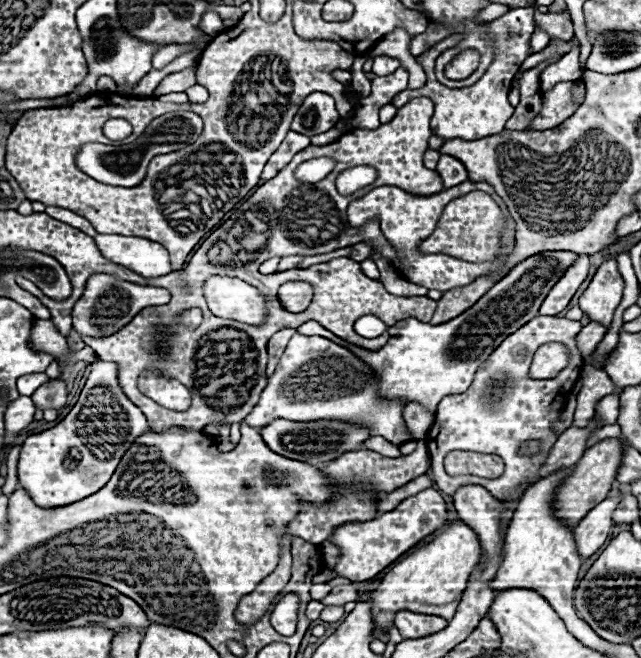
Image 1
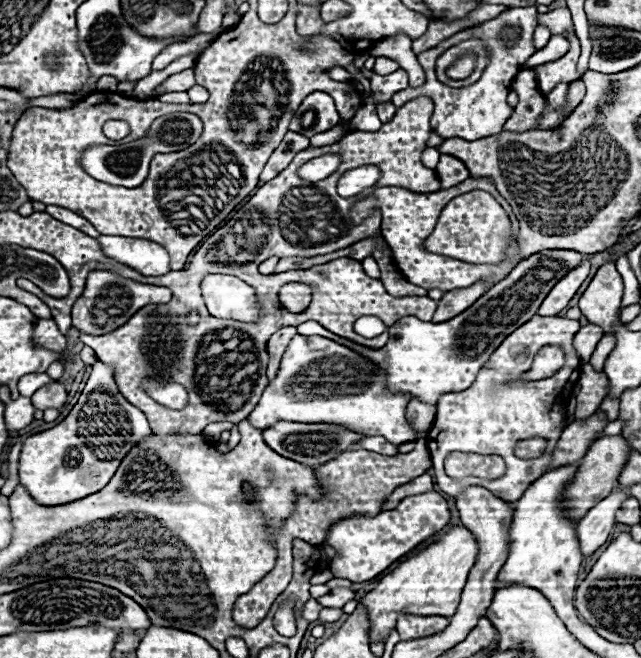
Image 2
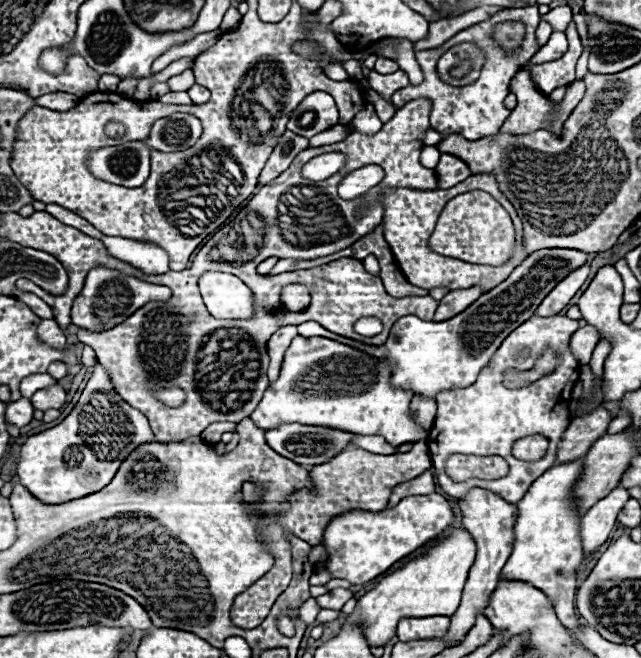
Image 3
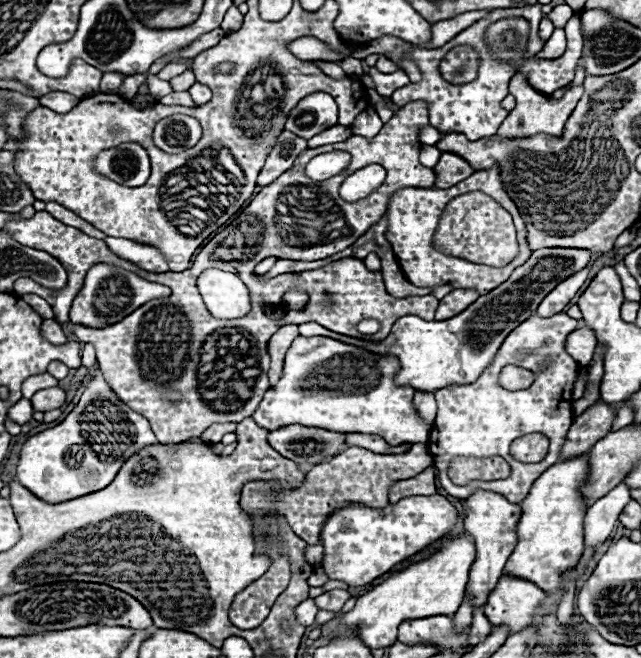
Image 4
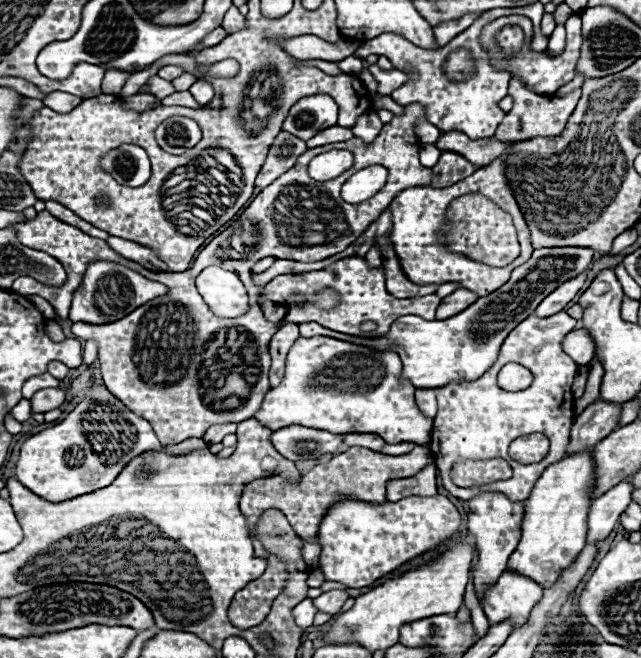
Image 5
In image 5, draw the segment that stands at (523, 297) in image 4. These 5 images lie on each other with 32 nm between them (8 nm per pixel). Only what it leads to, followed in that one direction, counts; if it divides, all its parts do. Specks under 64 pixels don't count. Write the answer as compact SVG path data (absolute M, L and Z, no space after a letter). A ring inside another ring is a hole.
M538 248L526 264L512 270L510 280L502 288L478 298L460 314L446 320L424 320L412 314L400 316L390 326L386 336L354 336L354 344L358 340L358 344L364 346L380 350L392 348L398 352L404 364L402 378L410 380L416 388L440 388L454 380L476 380L498 358L502 340L522 320L526 320L538 308L538 304L550 292L554 292L554 288L582 274L592 262L592 256L592 248Z

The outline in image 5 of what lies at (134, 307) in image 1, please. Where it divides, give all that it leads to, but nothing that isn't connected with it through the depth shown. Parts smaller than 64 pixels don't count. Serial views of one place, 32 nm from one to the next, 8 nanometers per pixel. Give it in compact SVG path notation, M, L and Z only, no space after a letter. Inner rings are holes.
M94 260L88 264L88 268L82 276L82 284L78 286L78 290L72 296L70 320L88 322L88 324L116 322L120 318L124 318L126 314L130 314L132 310L136 310L138 306L146 304L148 300L152 300L156 296L164 296L166 292L168 292L168 288L164 284L148 280L142 274L138 274L122 264L108 262L108 260Z

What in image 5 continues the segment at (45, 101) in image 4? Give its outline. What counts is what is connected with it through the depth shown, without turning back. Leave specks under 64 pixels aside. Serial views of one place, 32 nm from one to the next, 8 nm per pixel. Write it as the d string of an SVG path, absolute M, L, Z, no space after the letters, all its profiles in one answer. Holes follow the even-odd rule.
M52 92L52 94L48 94L42 102L44 102L48 108L56 110L56 112L68 112L68 110L76 108L82 100L76 98L76 96L72 96L72 94L66 94L66 92Z

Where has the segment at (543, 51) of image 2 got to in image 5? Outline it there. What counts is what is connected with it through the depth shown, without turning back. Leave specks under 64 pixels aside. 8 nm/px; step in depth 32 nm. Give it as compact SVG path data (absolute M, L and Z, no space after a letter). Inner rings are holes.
M560 24L560 26L556 26L556 30L552 32L552 36L550 36L550 44L548 44L548 48L546 48L546 52L560 52L562 50L562 46L564 46L564 24Z

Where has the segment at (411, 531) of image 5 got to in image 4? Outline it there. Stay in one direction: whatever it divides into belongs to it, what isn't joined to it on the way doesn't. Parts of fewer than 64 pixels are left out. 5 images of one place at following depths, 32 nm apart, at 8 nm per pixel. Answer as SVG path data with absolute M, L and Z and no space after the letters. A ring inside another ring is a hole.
M440 494L408 496L380 510L360 504L348 504L330 514L322 526L322 568L330 580L342 580L348 586L366 586L378 576L390 572L396 564L448 536L456 528L456 524L456 508Z

